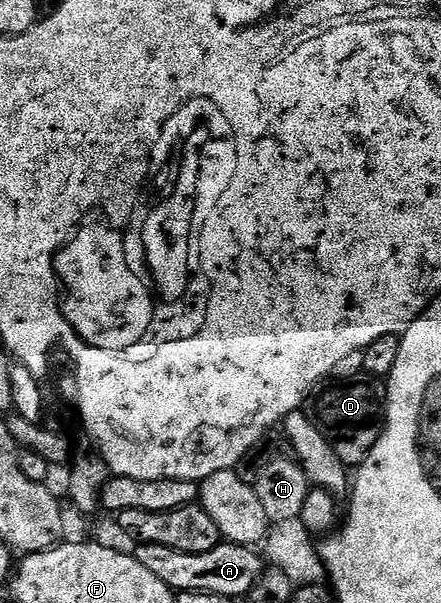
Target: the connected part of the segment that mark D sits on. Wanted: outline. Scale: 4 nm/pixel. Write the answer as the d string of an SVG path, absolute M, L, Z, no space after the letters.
M361 374L325 383L307 401L306 411L314 426L322 430L326 442L334 446L334 454L338 454L340 461L345 466L359 466L378 442L387 398L388 390L383 379Z

